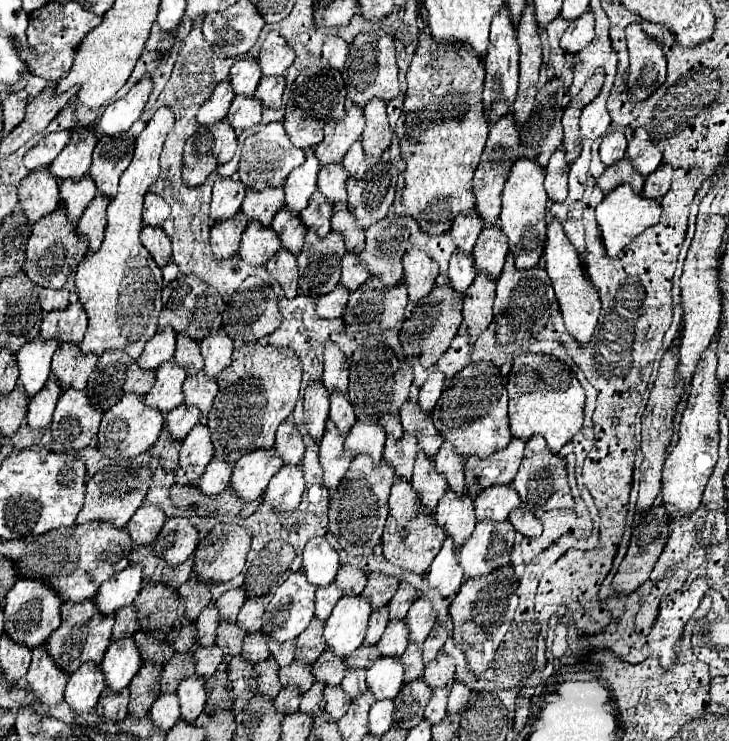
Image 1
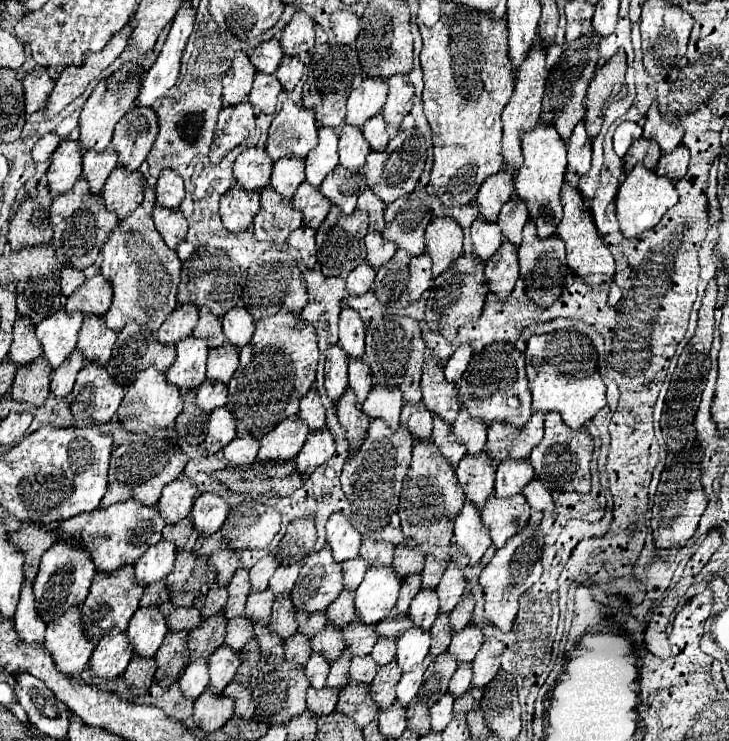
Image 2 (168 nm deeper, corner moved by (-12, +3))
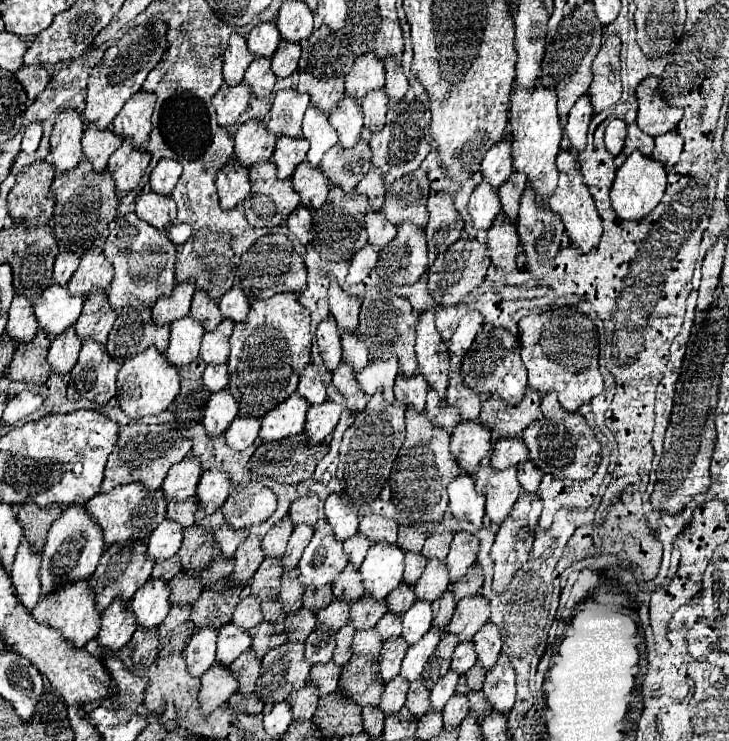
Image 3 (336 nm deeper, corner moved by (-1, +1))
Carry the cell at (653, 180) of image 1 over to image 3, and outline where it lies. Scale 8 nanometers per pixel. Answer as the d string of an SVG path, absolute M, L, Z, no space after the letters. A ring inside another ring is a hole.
M673 129L655 139L655 149L651 157L661 161L665 167L673 167L679 161L681 151L683 151L683 137Z

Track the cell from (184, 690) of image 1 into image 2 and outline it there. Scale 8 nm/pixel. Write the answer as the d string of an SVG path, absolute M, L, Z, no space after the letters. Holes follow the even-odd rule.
M220 647L210 659L208 659L208 691L214 695L220 695L224 687L232 681L236 669L240 665L240 655Z

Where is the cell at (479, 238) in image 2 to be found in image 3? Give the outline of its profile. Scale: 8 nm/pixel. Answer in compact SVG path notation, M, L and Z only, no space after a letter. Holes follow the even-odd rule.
M481 179L469 199L469 213L473 217L475 229L489 229L495 215L501 211L501 201L497 189L489 185L489 181Z

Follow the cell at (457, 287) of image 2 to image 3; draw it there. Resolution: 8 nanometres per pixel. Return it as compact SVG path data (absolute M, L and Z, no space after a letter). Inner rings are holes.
M475 237L455 241L445 253L437 255L435 263L429 267L429 291L433 299L443 305L459 303L465 295L469 295L485 279L489 263L491 259L489 259L487 243L481 243Z

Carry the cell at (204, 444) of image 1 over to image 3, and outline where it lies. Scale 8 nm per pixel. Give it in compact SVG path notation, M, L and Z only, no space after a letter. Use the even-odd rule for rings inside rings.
M229 389L213 393L207 403L207 411L205 411L205 419L203 419L207 433L211 437L225 433L227 427L231 425L231 421L235 419L237 409L239 409L239 405L237 405L235 397L229 393Z

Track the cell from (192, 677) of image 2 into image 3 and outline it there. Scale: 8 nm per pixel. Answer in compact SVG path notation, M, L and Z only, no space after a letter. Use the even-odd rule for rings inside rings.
M207 625L195 631L195 635L191 637L187 649L185 649L185 657L187 657L187 665L189 665L189 673L193 673L195 677L201 677L213 663L215 663L215 653L217 653L217 629Z

